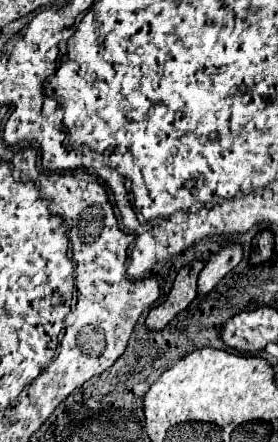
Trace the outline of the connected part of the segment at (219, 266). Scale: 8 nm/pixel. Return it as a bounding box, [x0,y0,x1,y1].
[199,244,243,294]

